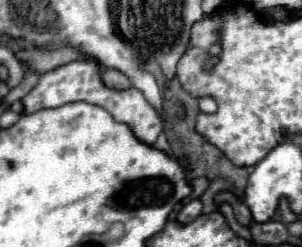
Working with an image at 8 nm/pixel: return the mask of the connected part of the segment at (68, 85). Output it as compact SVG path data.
M73 60L69 64L63 64L55 70L49 70L45 74L39 76L37 86L23 96L23 112L25 114L33 114L37 110L43 108L57 108L69 102L89 102L89 104L97 104L101 108L105 108L107 112L113 114L115 120L127 124L131 128L131 132L145 144L153 146L157 136L163 130L163 118L155 112L155 108L145 100L145 96L137 90L137 88L127 88L127 90L113 90L107 88L101 80L101 70L99 64L95 60Z

